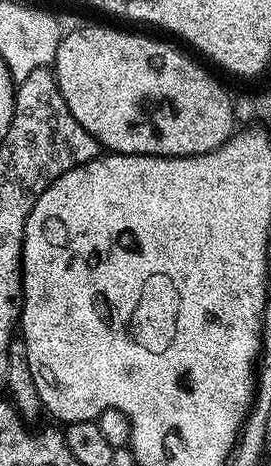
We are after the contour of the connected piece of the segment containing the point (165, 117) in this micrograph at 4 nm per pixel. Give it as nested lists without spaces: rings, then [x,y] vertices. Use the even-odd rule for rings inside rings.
[[[79,27],[76,31],[68,30],[57,46],[53,70],[61,97],[65,97],[65,105],[69,105],[69,113],[73,113],[79,124],[98,141],[100,148],[108,152],[117,155],[204,155],[217,149],[226,139],[236,134],[237,122],[232,96],[227,96],[226,89],[205,68],[198,67],[189,56],[182,55],[177,48],[170,47],[159,39],[150,39],[147,35],[134,35],[131,31],[118,31],[115,27]]]

